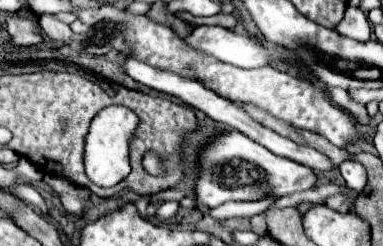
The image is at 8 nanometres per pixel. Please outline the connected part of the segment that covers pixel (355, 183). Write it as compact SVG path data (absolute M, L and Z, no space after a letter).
M347 159L339 165L339 171L347 183L347 187L355 189L355 191L361 191L365 187L365 181L367 181L367 173L365 173L365 167L357 161L357 159Z

